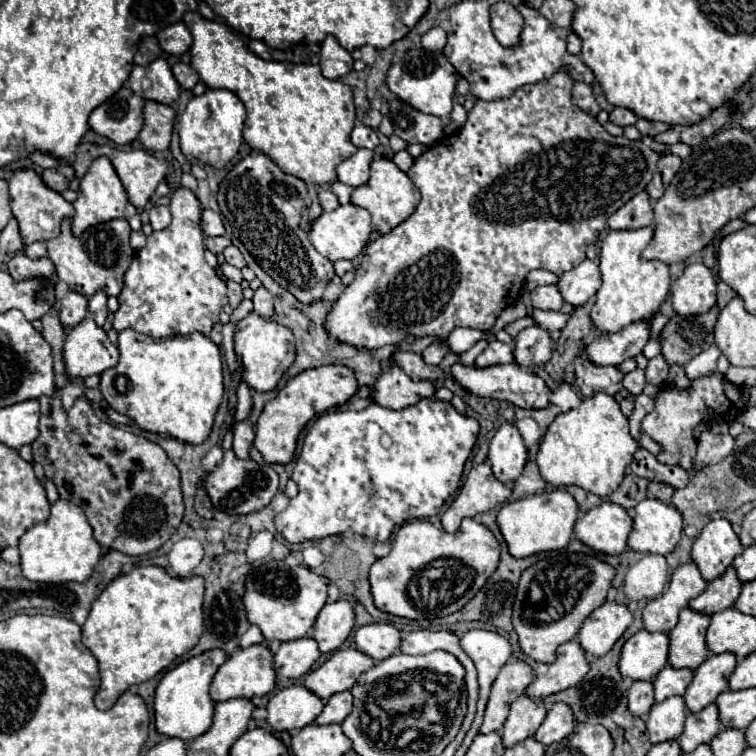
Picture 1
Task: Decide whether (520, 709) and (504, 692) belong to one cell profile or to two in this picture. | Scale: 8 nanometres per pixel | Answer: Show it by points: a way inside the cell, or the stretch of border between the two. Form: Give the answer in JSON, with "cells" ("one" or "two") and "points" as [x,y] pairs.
{"cells":"two","points":[[501,732],[509,717],[511,704],[525,693]]}

